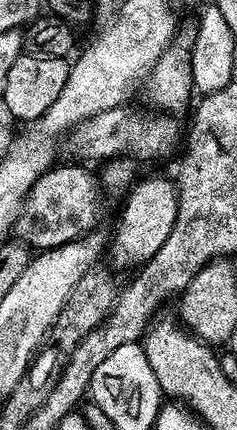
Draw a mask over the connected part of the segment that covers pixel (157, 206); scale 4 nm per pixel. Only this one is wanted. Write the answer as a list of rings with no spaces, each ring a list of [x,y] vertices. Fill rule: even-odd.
[[[150,177],[139,183],[135,182],[127,194],[128,201],[122,211],[114,237],[110,239],[108,253],[113,263],[120,269],[128,268],[134,261],[140,267],[158,253],[177,218],[177,195],[179,190],[164,177]]]

